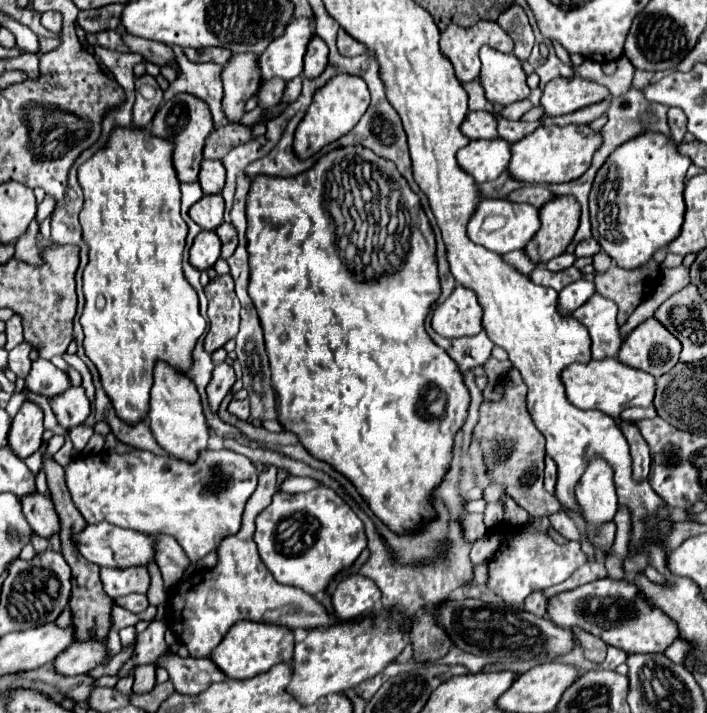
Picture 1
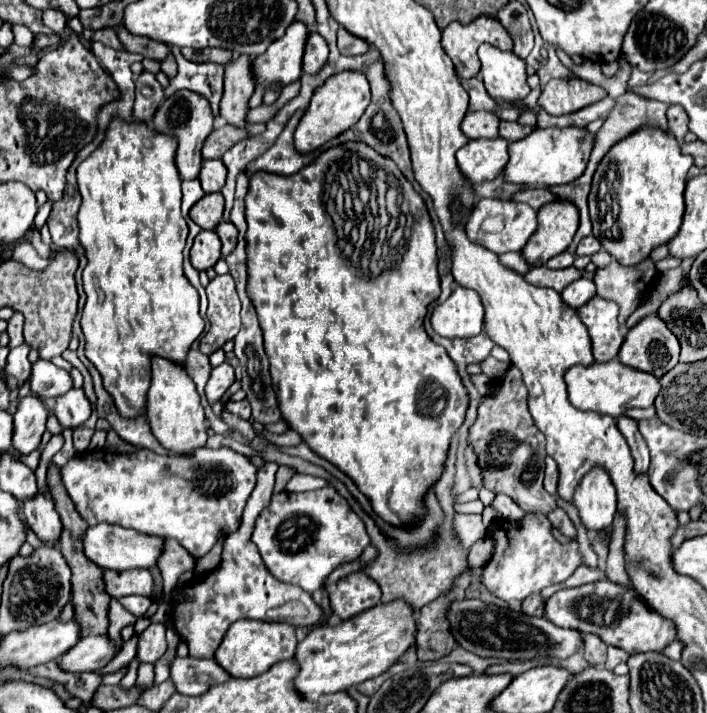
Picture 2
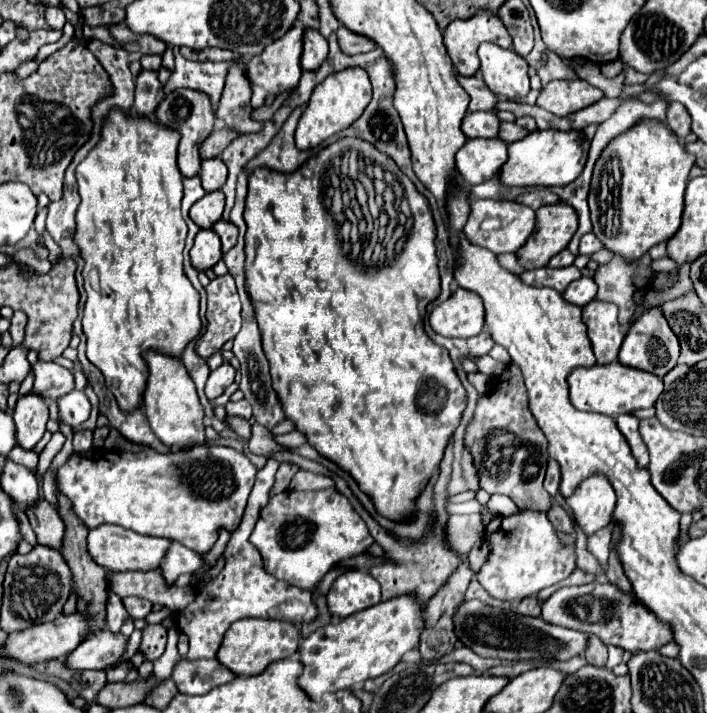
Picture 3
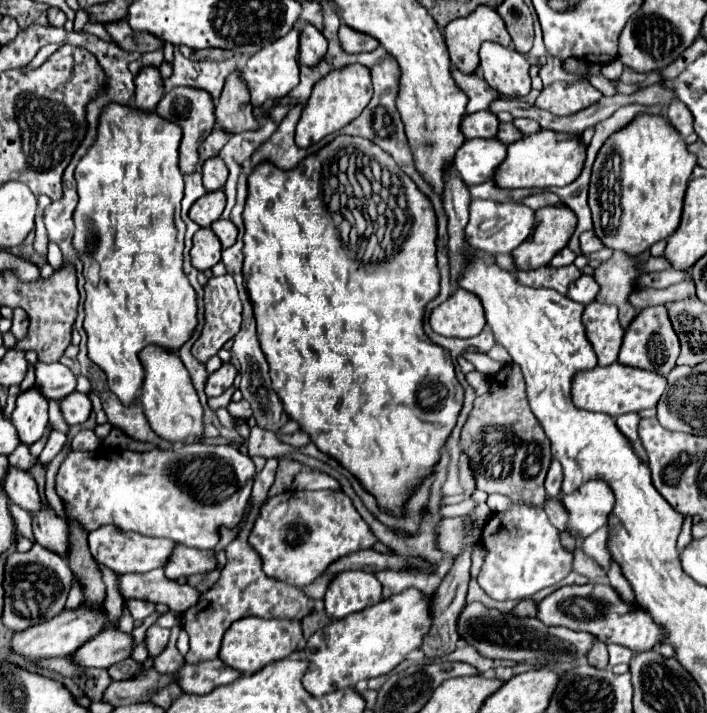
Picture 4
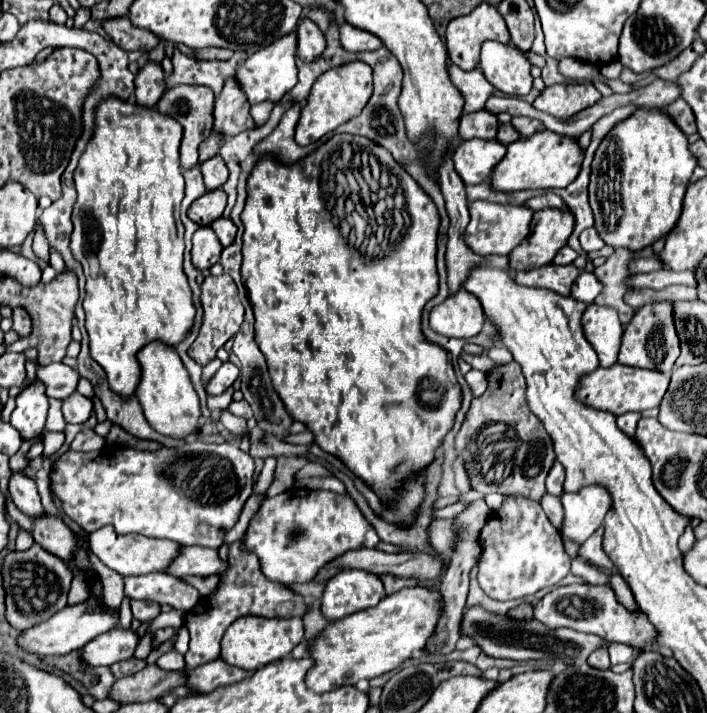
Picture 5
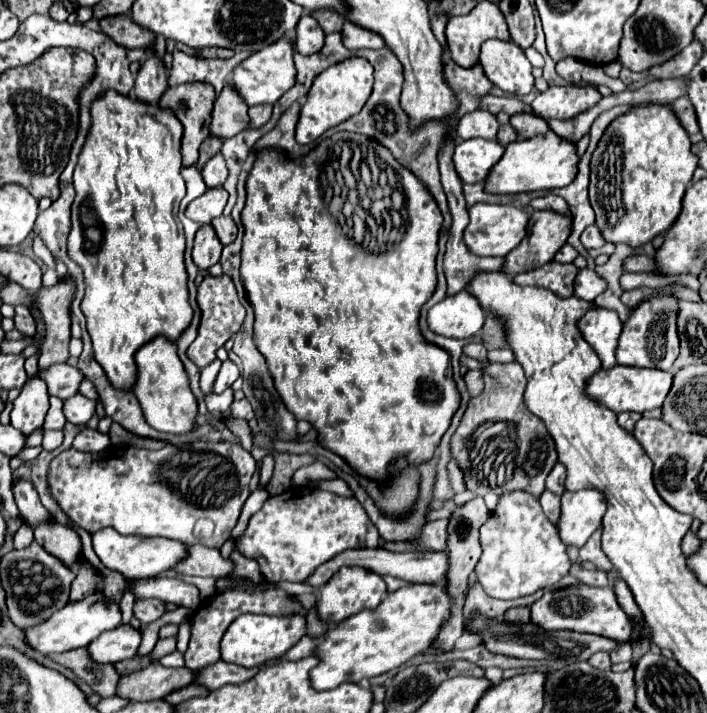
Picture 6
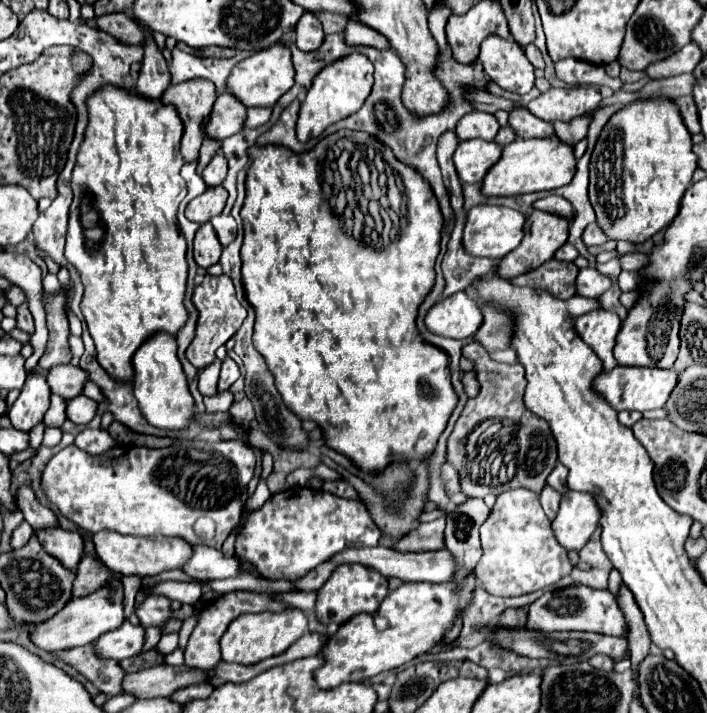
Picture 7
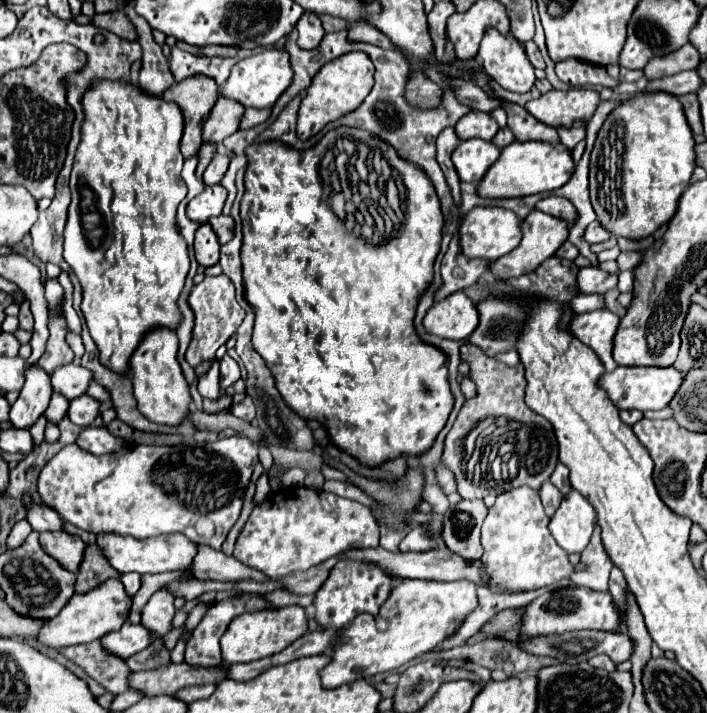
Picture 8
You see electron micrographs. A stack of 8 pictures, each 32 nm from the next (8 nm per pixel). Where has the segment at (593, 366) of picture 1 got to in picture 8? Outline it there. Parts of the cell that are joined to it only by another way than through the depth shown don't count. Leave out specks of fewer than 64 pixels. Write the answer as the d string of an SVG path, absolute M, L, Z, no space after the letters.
M618 366L616 370L612 370L610 374L604 374L598 380L598 386L608 394L608 398L612 400L612 404L618 410L660 410L668 404L668 400L672 400L676 388L680 388L680 380L682 380L682 372L678 372L676 368L626 368L626 366Z

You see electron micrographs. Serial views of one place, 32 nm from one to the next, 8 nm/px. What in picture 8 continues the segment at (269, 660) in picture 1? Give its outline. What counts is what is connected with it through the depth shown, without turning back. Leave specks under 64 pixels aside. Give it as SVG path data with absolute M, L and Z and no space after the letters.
M286 606L278 610L264 610L264 612L248 612L240 614L222 636L222 660L228 664L234 662L254 662L272 654L282 652L294 640L308 632L308 618L304 608L300 606Z

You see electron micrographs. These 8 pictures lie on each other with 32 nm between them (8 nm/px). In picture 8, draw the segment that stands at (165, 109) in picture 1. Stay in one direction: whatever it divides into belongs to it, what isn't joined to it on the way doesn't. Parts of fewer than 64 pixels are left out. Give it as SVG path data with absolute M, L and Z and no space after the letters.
M192 76L180 84L172 84L162 98L166 102L178 104L184 116L184 136L182 136L182 154L192 158L198 154L202 144L202 124L208 118L214 102L218 100L218 86L212 78Z

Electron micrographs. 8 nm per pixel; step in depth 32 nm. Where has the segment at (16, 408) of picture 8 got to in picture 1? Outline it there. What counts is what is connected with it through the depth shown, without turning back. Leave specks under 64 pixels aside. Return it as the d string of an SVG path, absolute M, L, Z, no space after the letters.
M26 400L16 418L12 420L8 430L8 446L20 460L26 460L40 448L44 434L42 418L42 410Z

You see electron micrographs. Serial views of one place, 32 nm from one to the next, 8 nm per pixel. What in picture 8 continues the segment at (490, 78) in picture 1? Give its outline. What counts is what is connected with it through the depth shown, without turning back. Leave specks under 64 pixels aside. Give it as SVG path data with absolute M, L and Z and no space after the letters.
M488 30L478 56L484 72L502 88L524 94L534 86L534 66L514 36L500 36L496 30Z

